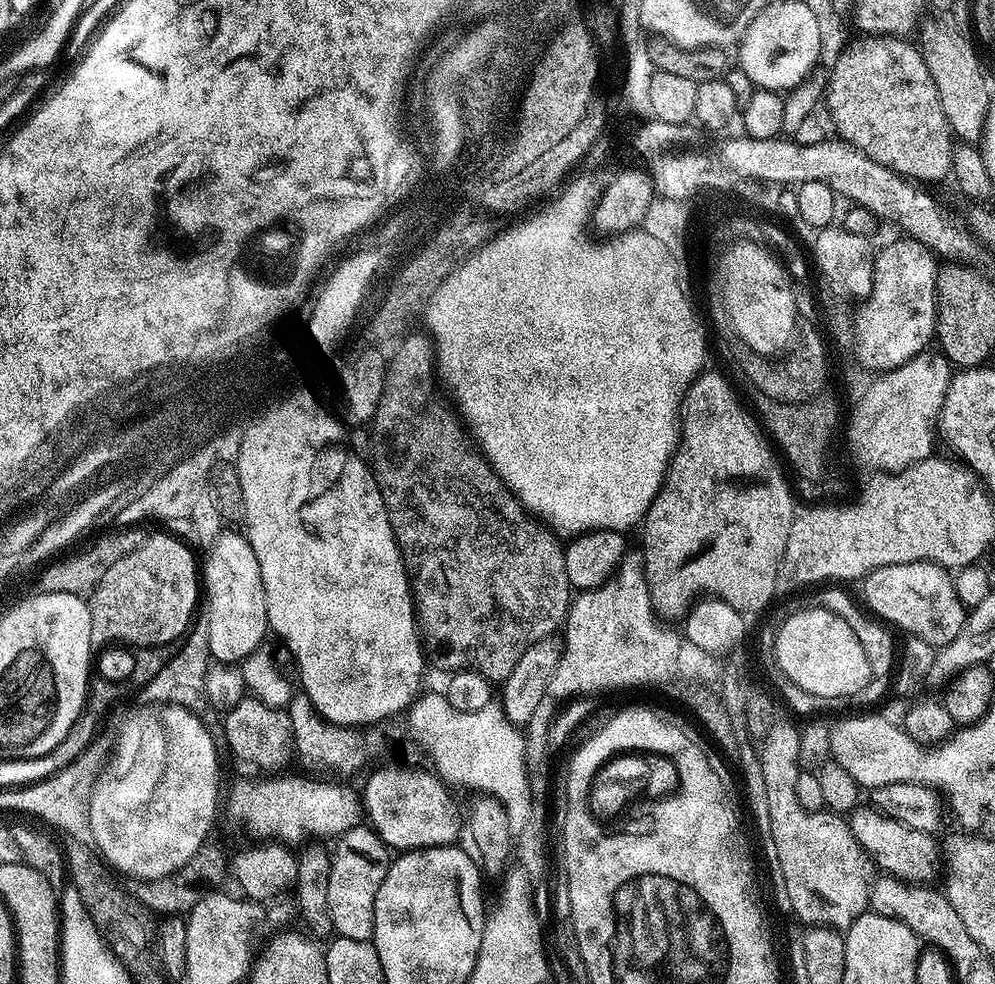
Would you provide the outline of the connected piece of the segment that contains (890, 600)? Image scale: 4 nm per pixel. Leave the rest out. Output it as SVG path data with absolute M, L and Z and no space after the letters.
M937 564L882 566L865 576L862 585L867 611L885 625L901 628L908 636L917 636L933 646L943 646L962 630L966 614L956 597L953 577Z

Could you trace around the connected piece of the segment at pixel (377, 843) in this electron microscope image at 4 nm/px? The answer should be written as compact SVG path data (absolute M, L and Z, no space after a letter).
M370 826L352 828L343 833L335 844L336 850L334 848L331 853L328 908L332 931L336 936L371 940L374 930L374 898L378 898L378 886L382 886L382 878L386 878L388 873L390 849Z

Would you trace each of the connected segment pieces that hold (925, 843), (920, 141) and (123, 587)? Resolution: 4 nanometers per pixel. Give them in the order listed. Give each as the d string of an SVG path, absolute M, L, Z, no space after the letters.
M857 807L851 813L850 823L854 838L872 857L881 873L893 876L915 886L935 885L936 875L942 872L942 848L936 845L936 836L930 832L914 830L897 820L891 820L875 807Z
M868 34L863 38L865 40L853 41L846 47L837 64L830 69L826 80L826 104L828 102L827 115L831 123L840 131L837 133L862 150L862 154L874 158L874 162L894 170L900 176L925 185L935 180L947 181L952 174L954 137L938 98L938 86L934 86L934 78L930 78L930 70L926 70L923 51L917 45L915 48L908 44L912 42L896 36Z
M149 535L142 546L133 553L114 562L105 570L96 587L90 593L90 642L93 649L103 650L109 646L131 646L133 649L154 647L164 643L174 643L189 631L193 623L192 611L196 599L202 596L202 580L198 575L198 560L191 547L175 535Z

